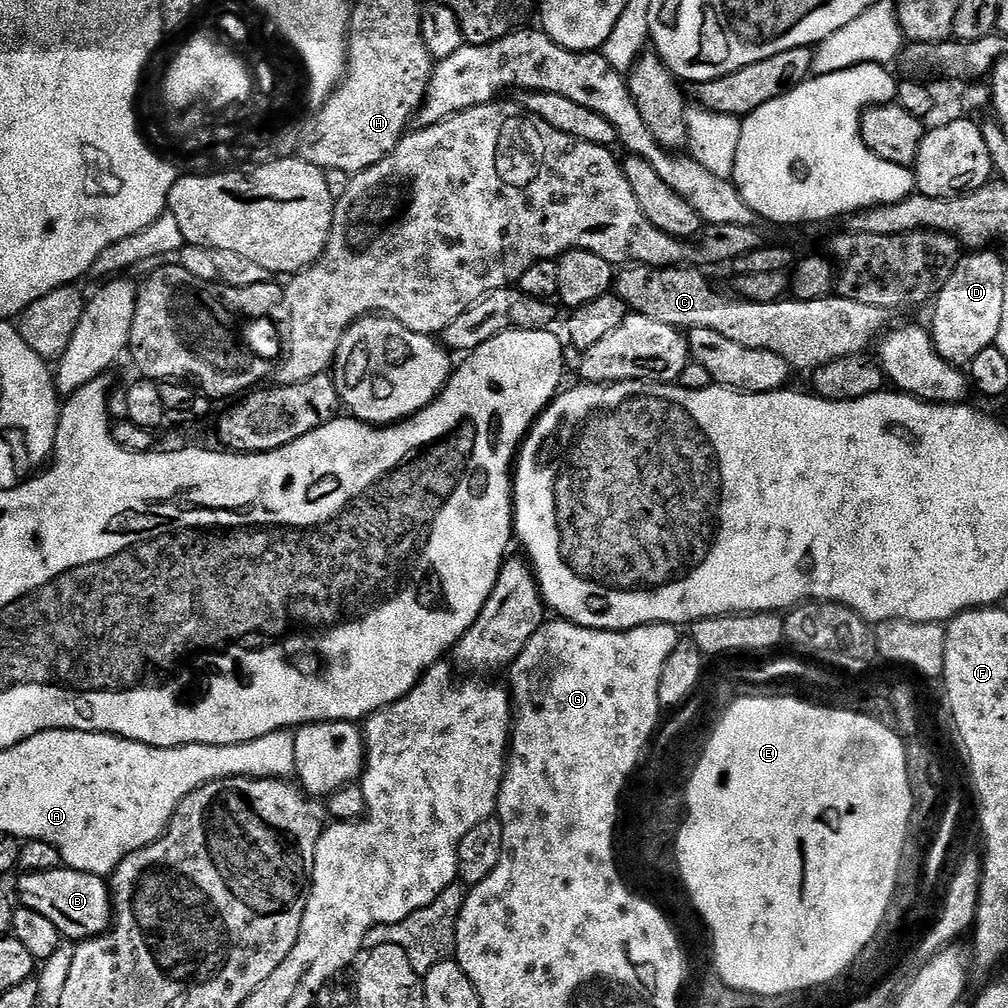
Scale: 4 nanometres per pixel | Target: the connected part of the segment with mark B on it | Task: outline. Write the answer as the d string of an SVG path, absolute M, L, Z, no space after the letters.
M61 866L58 870L30 872L19 878L15 892L18 900L20 895L19 903L54 922L65 941L92 940L112 927L112 897L105 877Z

